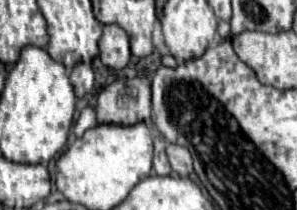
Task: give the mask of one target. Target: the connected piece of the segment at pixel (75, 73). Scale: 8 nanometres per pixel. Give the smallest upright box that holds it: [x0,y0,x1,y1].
[71,62,93,96]

